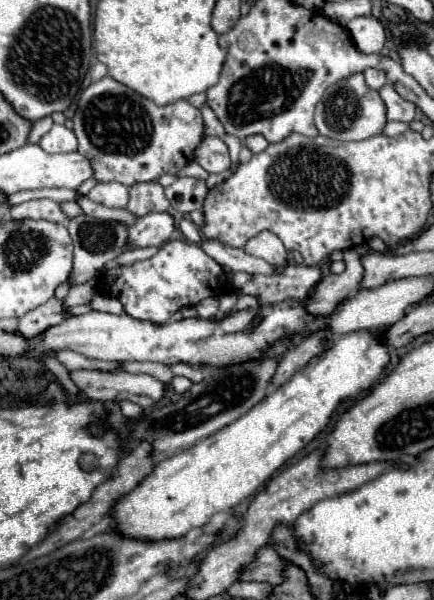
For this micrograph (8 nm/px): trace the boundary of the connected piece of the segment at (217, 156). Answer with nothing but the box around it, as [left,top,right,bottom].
[195,137,229,173]

